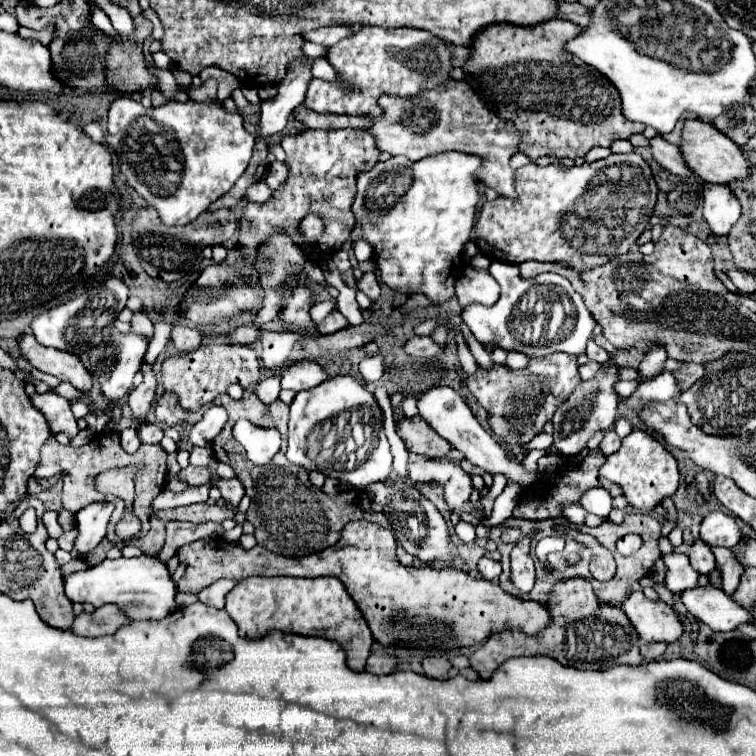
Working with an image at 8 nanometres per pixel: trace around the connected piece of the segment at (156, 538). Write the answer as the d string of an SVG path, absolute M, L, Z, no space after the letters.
M151 518L151 530L143 536L143 538L139 538L137 542L135 542L135 546L139 546L141 550L143 550L143 554L151 554L151 556L155 556L155 554L159 554L159 550L163 548L163 544L165 542L161 542L161 538L165 536L165 522L163 520L159 520L159 518Z

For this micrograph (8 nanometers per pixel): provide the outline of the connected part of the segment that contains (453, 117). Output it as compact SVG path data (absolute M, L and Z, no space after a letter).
M449 80L447 84L439 84L435 90L431 88L409 98L381 96L379 106L383 108L383 116L369 116L371 128L367 130L375 138L375 146L379 150L389 152L391 156L407 156L411 162L419 162L445 150L479 156L483 160L483 166L479 168L479 182L493 188L499 196L517 198L513 180L515 170L509 166L509 160L517 152L519 132L513 124L491 112L467 82Z

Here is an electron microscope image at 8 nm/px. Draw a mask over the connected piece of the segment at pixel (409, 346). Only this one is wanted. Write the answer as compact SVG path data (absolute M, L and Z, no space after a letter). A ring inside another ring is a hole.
M413 336L404 346L405 354L415 356L415 358L429 358L429 356L437 356L443 346L435 344L429 336Z

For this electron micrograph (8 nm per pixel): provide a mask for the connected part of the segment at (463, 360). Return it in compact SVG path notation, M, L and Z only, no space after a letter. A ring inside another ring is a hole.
M457 327L455 328L454 339L458 347L458 357L460 364L462 365L463 370L465 370L465 374L467 376L470 376L476 372L478 366L465 343L464 337L460 329Z

